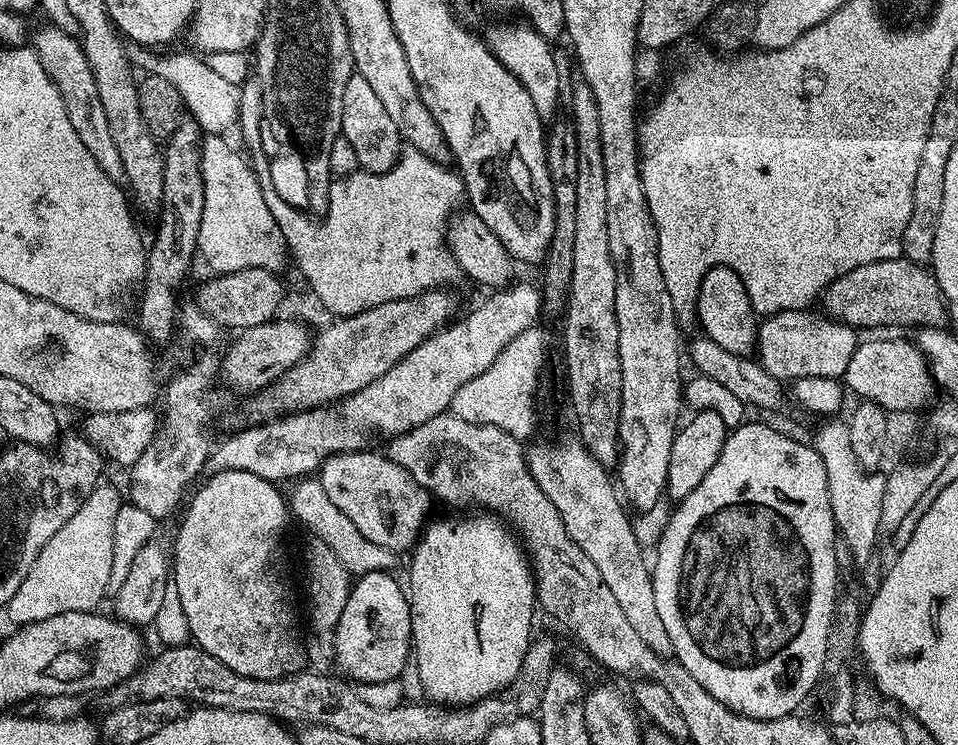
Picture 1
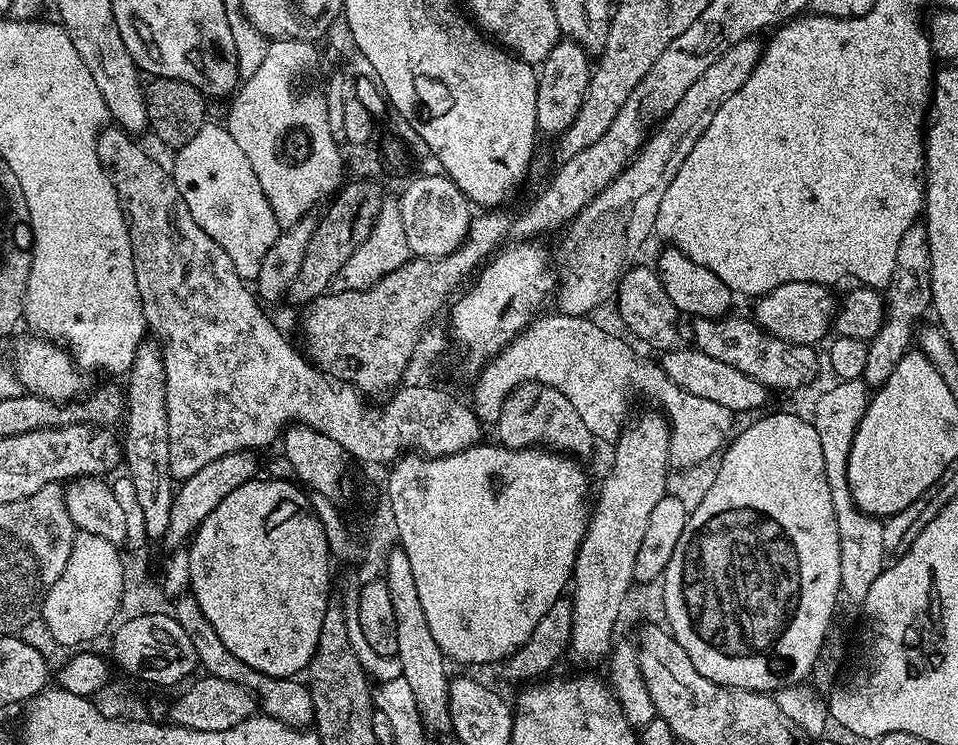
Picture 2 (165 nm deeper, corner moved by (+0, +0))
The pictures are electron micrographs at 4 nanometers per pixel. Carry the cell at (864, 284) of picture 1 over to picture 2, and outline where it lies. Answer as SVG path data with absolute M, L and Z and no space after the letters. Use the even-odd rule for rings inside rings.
M785 280L782 286L768 291L755 301L754 319L771 336L777 336L791 344L819 345L819 340L827 332L833 331L838 307L837 297L832 297L828 288L831 287L824 282L815 284L809 280Z

